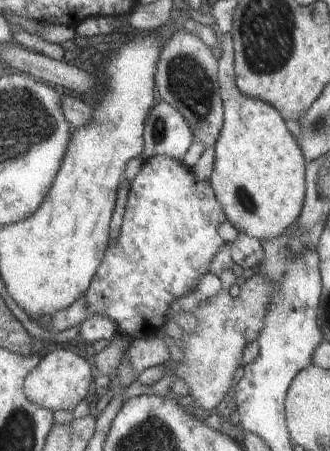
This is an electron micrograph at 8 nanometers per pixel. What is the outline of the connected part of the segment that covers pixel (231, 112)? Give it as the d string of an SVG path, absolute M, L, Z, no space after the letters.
M223 33L216 77L222 100L223 121L215 143L208 183L227 222L259 242L291 228L302 209L305 160L284 120L272 106L245 97L234 85L234 52L230 33Z

